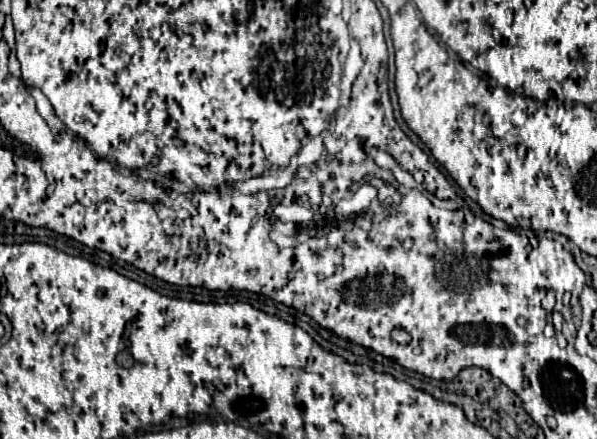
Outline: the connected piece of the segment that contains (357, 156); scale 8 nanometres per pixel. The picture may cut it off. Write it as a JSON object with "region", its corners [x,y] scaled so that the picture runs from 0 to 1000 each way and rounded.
{"region":[[[593,319],[585,321],[581,326],[581,333],[576,335],[576,342],[563,353],[563,360],[573,371],[605,371],[606,367],[610,367],[613,351],[610,346],[608,333],[605,328],[601,330],[601,326],[600,330],[595,328],[596,326],[593,323]]]}

